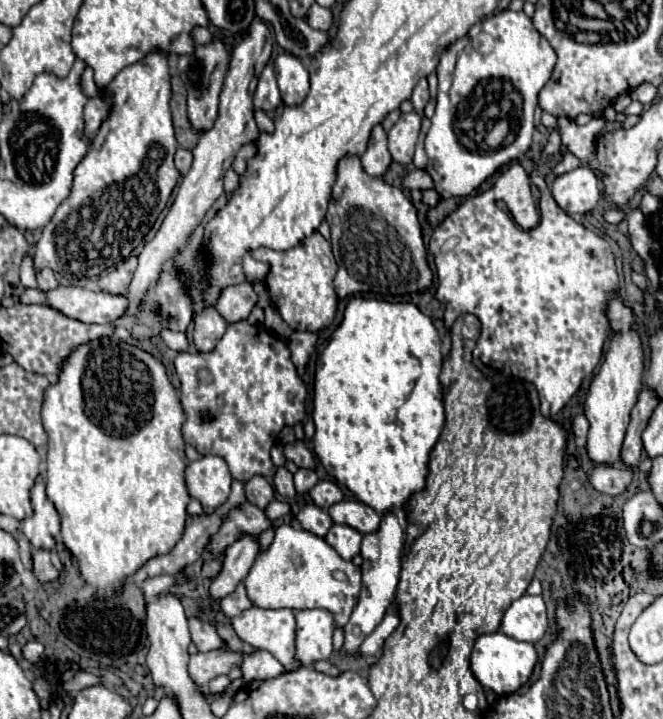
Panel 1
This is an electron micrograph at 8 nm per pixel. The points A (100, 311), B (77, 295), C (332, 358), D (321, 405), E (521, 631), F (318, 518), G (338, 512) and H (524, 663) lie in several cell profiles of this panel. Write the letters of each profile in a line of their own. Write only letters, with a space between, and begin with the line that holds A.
A B
C D
E
F
G
H

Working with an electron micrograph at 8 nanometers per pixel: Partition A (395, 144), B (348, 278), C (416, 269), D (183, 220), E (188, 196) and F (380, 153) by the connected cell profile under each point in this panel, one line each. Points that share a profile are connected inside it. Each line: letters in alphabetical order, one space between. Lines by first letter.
A
B C
D E
F

